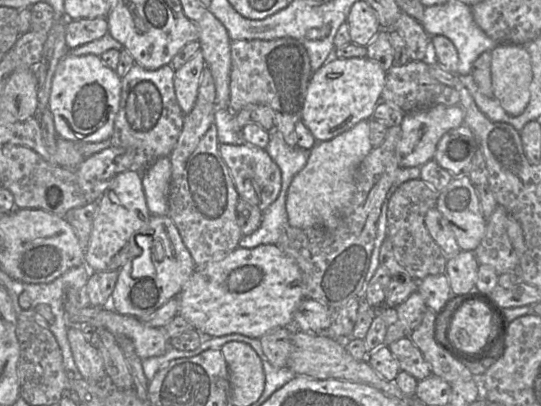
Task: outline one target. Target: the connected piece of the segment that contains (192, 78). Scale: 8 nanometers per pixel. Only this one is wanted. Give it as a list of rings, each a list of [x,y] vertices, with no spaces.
[[[197,52],[183,66],[175,70],[175,95],[184,113],[190,112],[196,103],[200,78],[205,67],[202,53]]]

